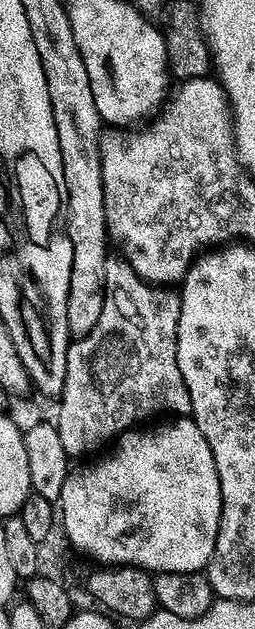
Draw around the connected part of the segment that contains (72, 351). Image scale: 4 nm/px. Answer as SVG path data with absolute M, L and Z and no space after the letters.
M123 260L105 263L105 299L99 320L86 335L70 341L67 352L67 372L59 395L55 425L59 440L70 459L89 454L104 442L112 443L126 430L136 427L152 414L185 416L191 411L187 384L179 372L177 359L177 325L181 300L178 291L161 284L144 282Z

